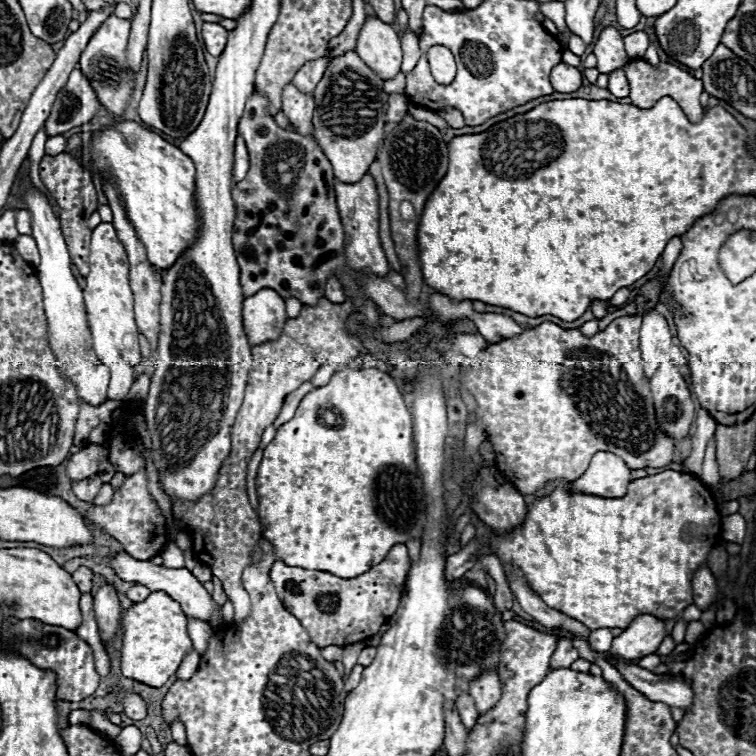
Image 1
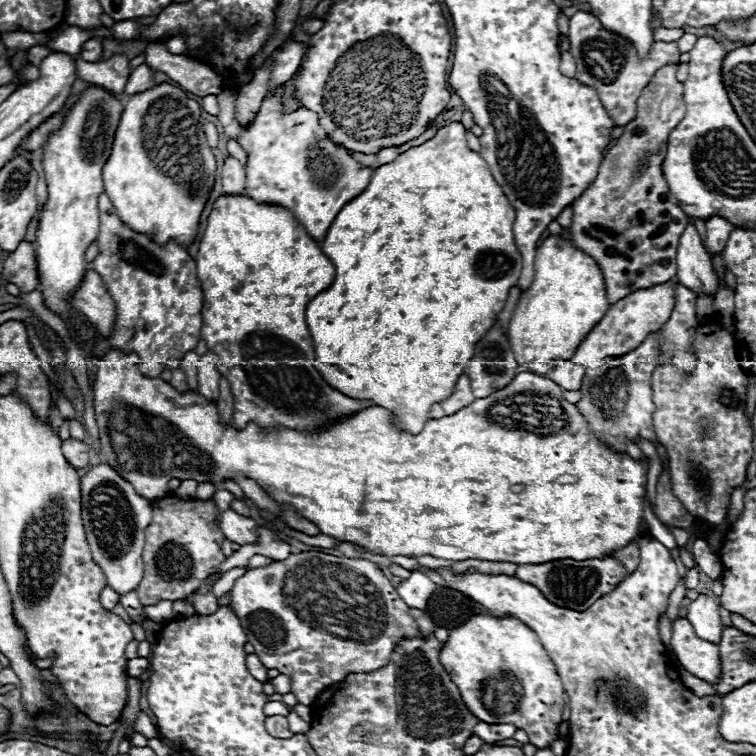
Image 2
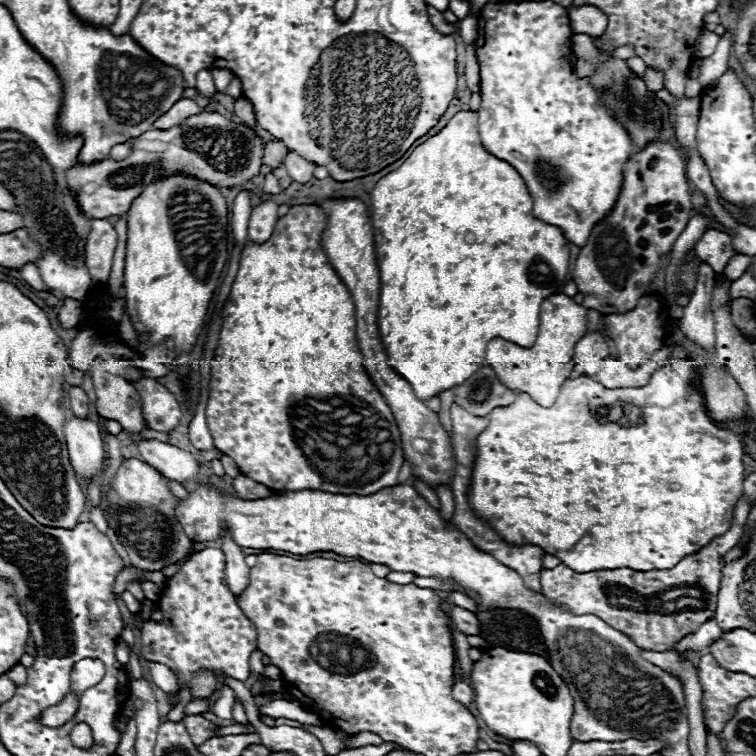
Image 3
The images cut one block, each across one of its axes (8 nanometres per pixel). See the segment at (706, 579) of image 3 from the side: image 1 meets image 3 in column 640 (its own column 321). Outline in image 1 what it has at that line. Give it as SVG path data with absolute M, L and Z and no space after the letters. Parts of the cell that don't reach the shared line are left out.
M396 544L380 564L372 566L368 572L356 578L338 578L328 572L286 566L280 560L274 562L270 578L274 580L276 592L286 610L302 622L310 634L310 640L318 648L326 648L346 646L374 636L380 626L386 624L388 618L396 612L408 568L408 550L404 544Z

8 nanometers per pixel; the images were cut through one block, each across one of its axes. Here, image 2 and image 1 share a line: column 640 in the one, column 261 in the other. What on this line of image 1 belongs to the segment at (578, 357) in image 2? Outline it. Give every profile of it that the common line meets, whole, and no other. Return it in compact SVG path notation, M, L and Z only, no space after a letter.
M260 290L248 296L242 304L242 318L252 346L276 340L288 320L282 298L274 290Z

